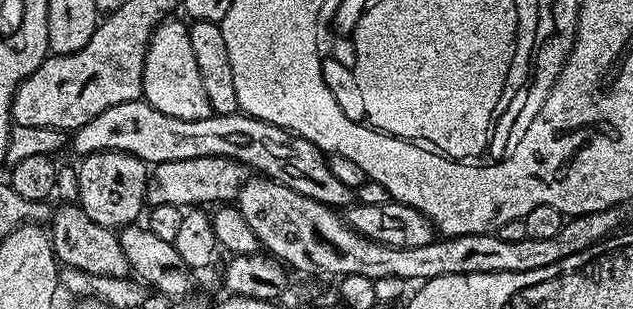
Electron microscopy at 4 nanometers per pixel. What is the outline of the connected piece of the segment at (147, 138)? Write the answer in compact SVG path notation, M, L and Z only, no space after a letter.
M136 99L123 105L111 105L111 109L103 109L95 121L87 121L72 136L71 147L78 151L78 156L94 155L96 151L122 151L134 155L146 165L156 165L167 161L191 161L191 157L227 157L239 161L244 167L252 169L258 176L274 179L276 183L287 185L287 189L295 189L303 197L311 197L315 201L325 203L334 209L345 209L354 202L354 188L343 185L335 173L331 173L326 152L320 151L314 143L307 141L302 135L294 135L285 127L256 119L244 113L235 115L209 115L199 121L183 121L179 117L167 117L167 113L159 113L151 104Z

